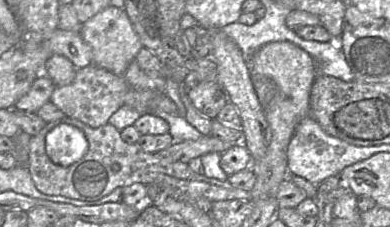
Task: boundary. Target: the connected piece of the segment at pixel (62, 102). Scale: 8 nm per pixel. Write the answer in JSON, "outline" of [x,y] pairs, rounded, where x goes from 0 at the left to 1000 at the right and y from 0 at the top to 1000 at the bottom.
{"outline":[[[238,282],[197,304],[187,361],[172,379],[144,379],[128,449],[169,515],[197,524],[246,564],[277,542],[279,520],[318,463],[331,379],[310,330],[295,330]]]}

